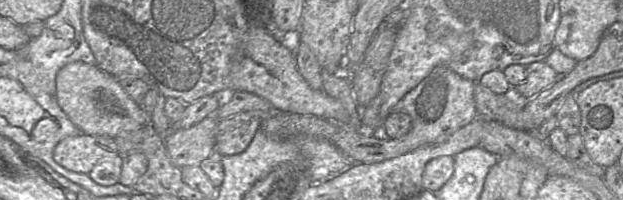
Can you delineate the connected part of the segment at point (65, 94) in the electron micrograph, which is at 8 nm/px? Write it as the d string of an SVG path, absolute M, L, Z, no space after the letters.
M75 61L63 66L56 75L56 97L58 105L82 134L115 138L120 133L150 124L150 119L125 92L118 79L96 65Z

